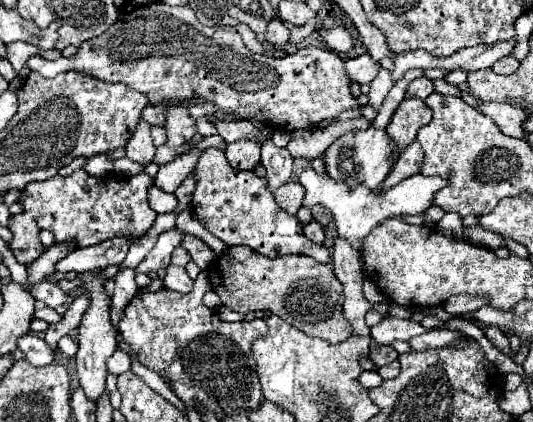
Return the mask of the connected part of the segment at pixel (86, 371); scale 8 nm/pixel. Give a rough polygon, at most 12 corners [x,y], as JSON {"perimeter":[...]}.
{"perimeter":[[101,270],[59,280],[85,288],[89,306],[77,328],[79,386],[91,400],[105,390],[107,358],[117,350],[111,296]]}

